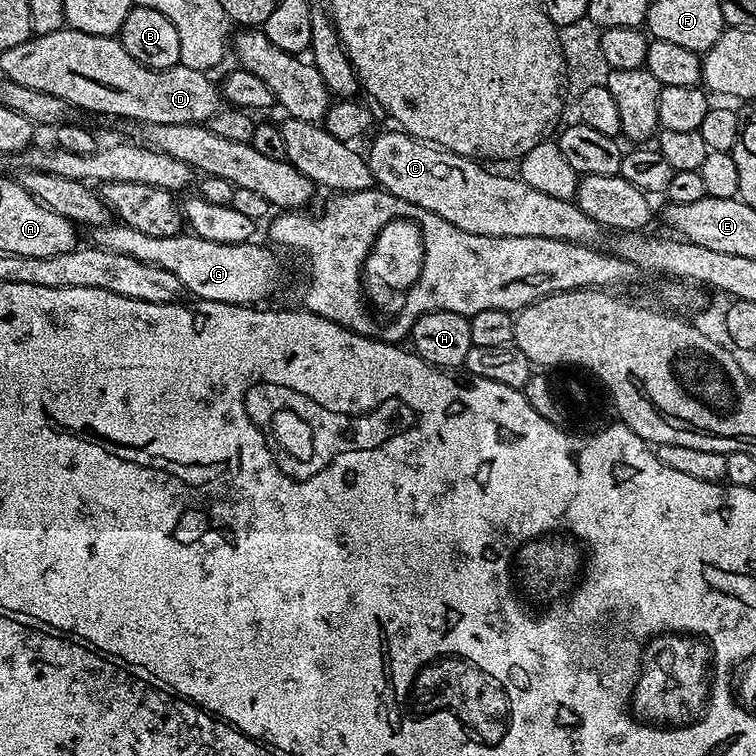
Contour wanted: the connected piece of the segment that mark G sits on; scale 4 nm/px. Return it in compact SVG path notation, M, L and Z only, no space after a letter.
M119 222L98 226L94 235L97 248L105 248L114 254L130 254L132 258L138 258L138 262L170 270L170 274L178 278L181 289L185 293L193 292L191 295L198 300L256 306L267 301L264 299L280 284L280 260L267 243L210 242L210 238L187 231L170 238L150 238L150 234L142 234Z

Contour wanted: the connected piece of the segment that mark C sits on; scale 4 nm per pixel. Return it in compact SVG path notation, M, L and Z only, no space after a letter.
M403 130L395 131L382 133L369 146L368 152L366 151L366 159L375 183L383 191L394 194L394 198L402 198L414 206L422 206L422 210L430 210L430 214L438 214L438 218L446 218L446 222L450 222L454 226L458 226L458 230L466 230L470 234L541 236L589 246L595 245L596 239L602 235L600 224L594 222L594 218L582 214L575 199L563 200L554 198L554 194L542 194L542 190L534 190L534 186L530 186L515 175L512 175L513 177L499 176L498 173L488 169L491 167L470 160L467 156L459 156L444 148L438 148L435 144L417 140L416 137L409 136Z

